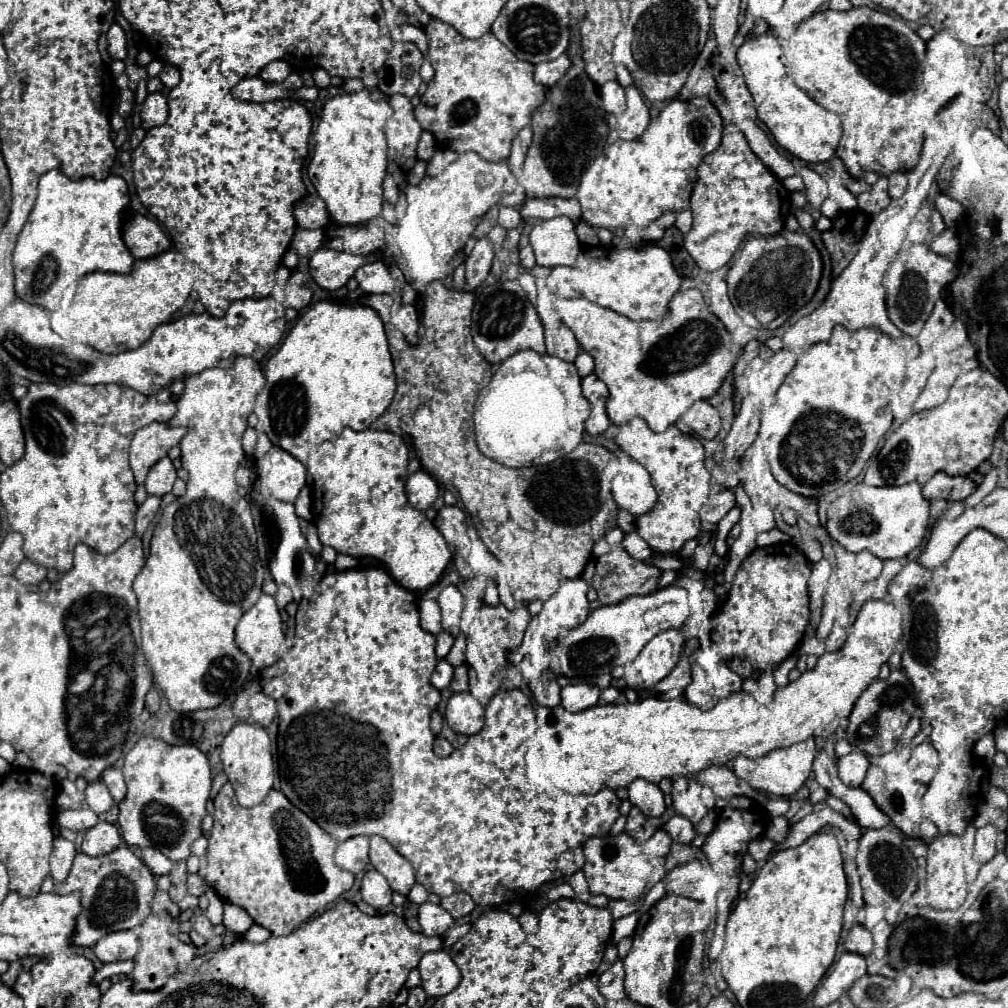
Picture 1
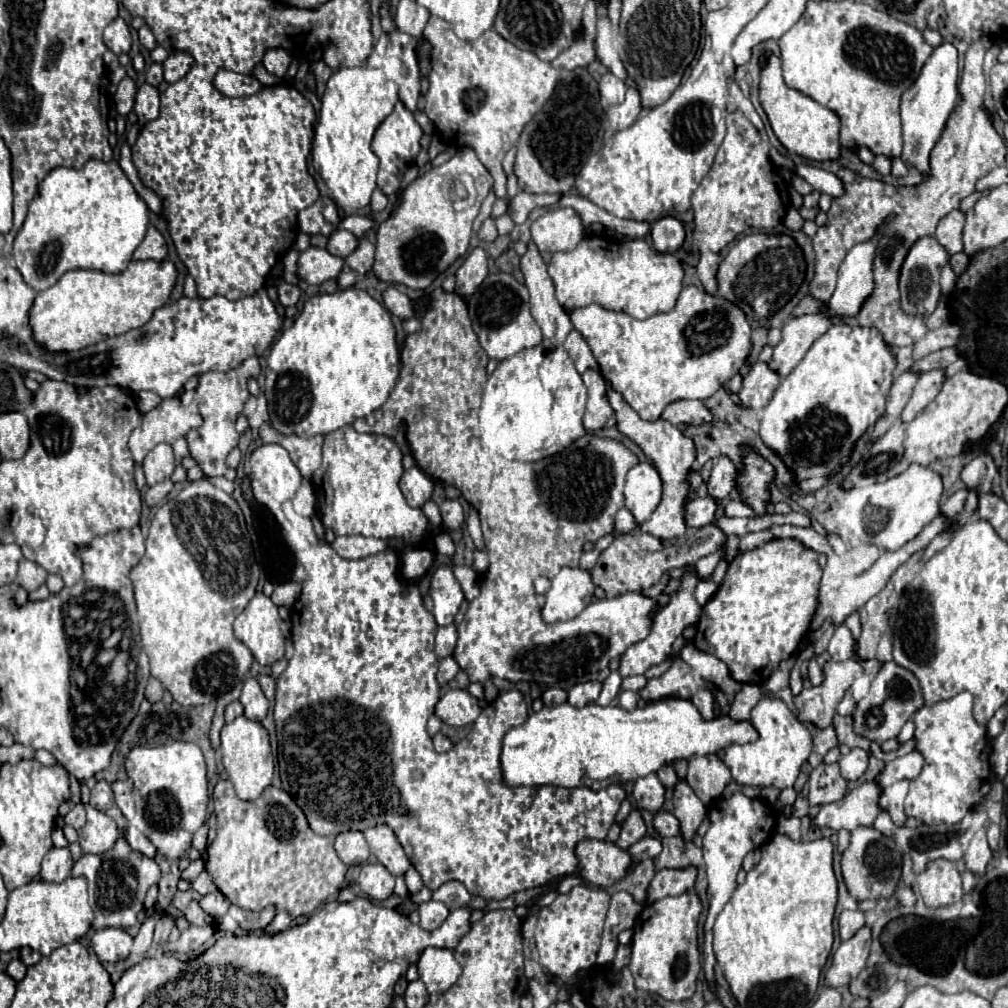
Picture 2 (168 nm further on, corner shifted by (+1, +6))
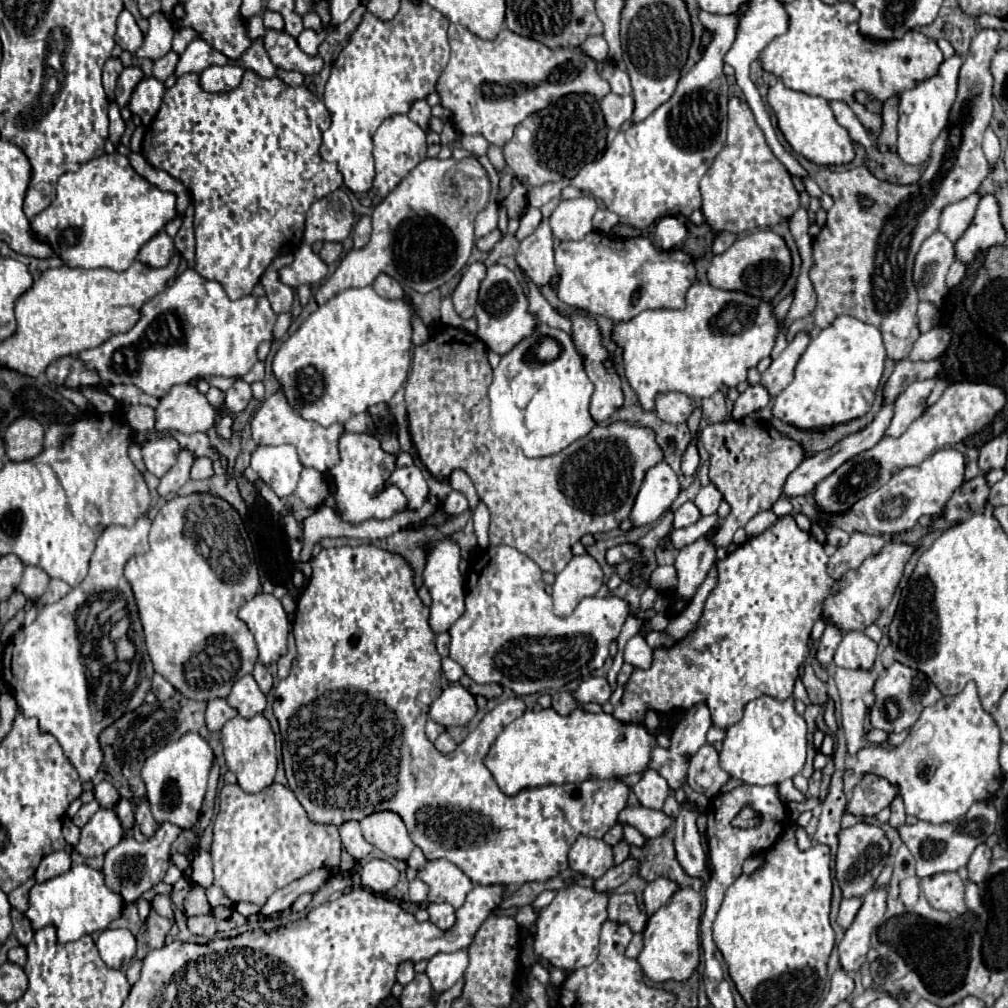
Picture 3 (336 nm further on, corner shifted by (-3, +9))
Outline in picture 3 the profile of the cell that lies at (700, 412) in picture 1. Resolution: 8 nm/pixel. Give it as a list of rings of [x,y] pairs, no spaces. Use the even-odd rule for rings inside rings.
[[[663,393],[657,397],[657,417],[667,423],[685,423],[687,417],[695,411],[691,397],[683,393]]]

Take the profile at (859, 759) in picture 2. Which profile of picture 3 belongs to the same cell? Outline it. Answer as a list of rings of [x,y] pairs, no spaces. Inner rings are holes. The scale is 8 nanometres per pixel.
[[[967,683],[967,687],[955,697],[943,697],[935,705],[927,707],[899,747],[891,749],[883,745],[863,747],[855,755],[853,771],[861,775],[875,773],[889,779],[891,783],[899,783],[899,793],[905,799],[905,811],[909,815],[915,815],[917,819],[929,823],[947,823],[963,817],[975,801],[987,801],[995,795],[995,791],[1001,785],[1001,769],[997,761],[999,747],[1001,747],[999,727],[995,719],[987,711],[983,711],[975,683]]]

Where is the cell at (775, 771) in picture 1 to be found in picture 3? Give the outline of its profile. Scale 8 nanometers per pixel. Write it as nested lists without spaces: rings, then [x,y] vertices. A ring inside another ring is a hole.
[[[763,695],[747,703],[743,719],[727,729],[719,757],[731,777],[749,785],[775,785],[799,775],[807,757],[807,723],[795,713],[793,697],[781,701]]]

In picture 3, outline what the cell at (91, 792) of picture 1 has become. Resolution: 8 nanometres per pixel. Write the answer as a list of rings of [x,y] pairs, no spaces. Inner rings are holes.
[[[101,781],[101,783],[95,785],[95,801],[97,801],[101,807],[113,809],[119,799],[121,799],[121,797],[119,797],[117,789],[115,789],[109,781]]]

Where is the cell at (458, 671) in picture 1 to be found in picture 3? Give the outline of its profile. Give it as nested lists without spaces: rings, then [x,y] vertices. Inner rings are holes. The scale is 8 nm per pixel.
[[[467,675],[461,679],[461,683],[473,693],[473,695],[483,695],[487,699],[495,699],[503,693],[503,689],[497,685],[497,683],[489,683],[489,685],[477,685],[475,681],[471,681]]]

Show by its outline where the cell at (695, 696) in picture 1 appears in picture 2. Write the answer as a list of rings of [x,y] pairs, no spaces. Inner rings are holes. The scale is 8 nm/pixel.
[[[699,690],[691,698],[691,702],[695,704],[703,720],[713,720],[713,694],[709,694],[709,690]]]

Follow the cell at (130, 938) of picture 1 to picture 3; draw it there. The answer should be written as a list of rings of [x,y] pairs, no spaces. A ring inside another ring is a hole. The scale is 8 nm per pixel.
[[[105,929],[97,939],[97,949],[107,967],[121,969],[135,955],[135,935],[129,929]]]

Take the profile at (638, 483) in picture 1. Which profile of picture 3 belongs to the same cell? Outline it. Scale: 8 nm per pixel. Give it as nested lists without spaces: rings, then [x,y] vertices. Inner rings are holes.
[[[667,463],[653,465],[645,477],[643,485],[635,497],[635,505],[631,509],[633,527],[643,527],[657,521],[677,499],[679,481]]]

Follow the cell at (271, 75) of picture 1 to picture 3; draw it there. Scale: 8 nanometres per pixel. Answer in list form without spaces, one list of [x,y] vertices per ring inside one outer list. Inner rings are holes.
[[[255,15],[247,21],[249,27],[249,37],[251,39],[263,39],[263,45],[269,53],[269,59],[273,61],[275,67],[279,69],[287,69],[287,71],[299,71],[303,75],[311,75],[321,71],[323,61],[321,57],[309,57],[305,55],[295,37],[291,37],[285,31],[275,31],[275,29],[267,29],[263,25],[261,15]]]

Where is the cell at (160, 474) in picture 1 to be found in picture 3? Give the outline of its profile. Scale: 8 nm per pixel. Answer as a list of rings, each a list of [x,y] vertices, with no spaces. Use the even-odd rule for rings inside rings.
[[[167,435],[155,441],[147,441],[141,451],[147,471],[151,471],[155,477],[163,477],[173,467],[173,463],[177,463],[179,443]]]

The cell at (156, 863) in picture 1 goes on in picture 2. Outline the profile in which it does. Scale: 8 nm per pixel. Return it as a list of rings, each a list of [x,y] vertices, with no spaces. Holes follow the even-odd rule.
[[[127,826],[127,828],[125,828],[125,840],[129,842],[129,846],[131,846],[133,850],[137,850],[137,852],[149,856],[149,858],[153,858],[155,852],[157,852],[155,846],[145,838],[145,834],[141,834],[141,832],[135,830],[133,826]]]

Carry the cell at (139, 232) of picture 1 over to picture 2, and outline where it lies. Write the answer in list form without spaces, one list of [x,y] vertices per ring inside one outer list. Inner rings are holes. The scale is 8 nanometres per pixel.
[[[149,226],[143,242],[133,252],[133,260],[155,260],[155,262],[161,262],[165,258],[167,258],[165,240],[163,240],[161,232],[155,226]]]

